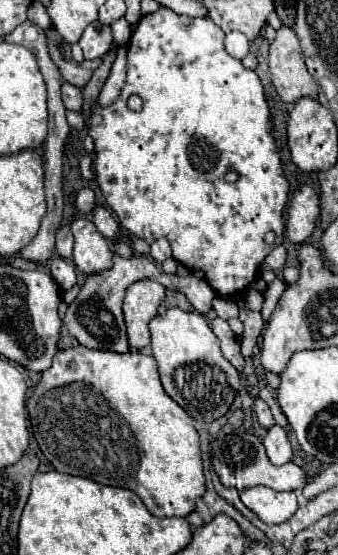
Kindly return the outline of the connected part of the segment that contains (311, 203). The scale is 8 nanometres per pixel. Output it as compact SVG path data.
M301 185L297 191L291 193L287 203L287 221L285 221L285 235L291 243L303 243L319 215L319 197L309 185Z

